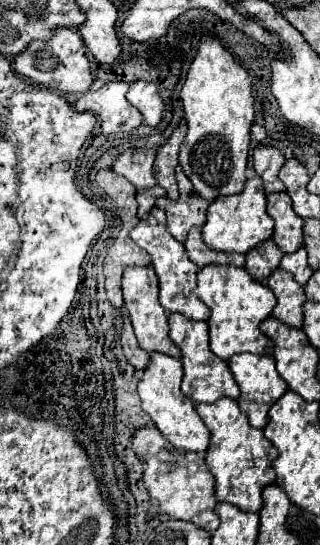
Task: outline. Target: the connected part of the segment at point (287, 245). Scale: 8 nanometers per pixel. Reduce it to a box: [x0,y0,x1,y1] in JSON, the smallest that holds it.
[267,192,303,254]

